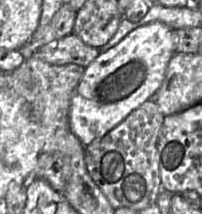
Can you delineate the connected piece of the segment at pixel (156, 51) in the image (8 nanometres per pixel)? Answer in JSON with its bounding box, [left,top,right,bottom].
[69,22,175,146]

